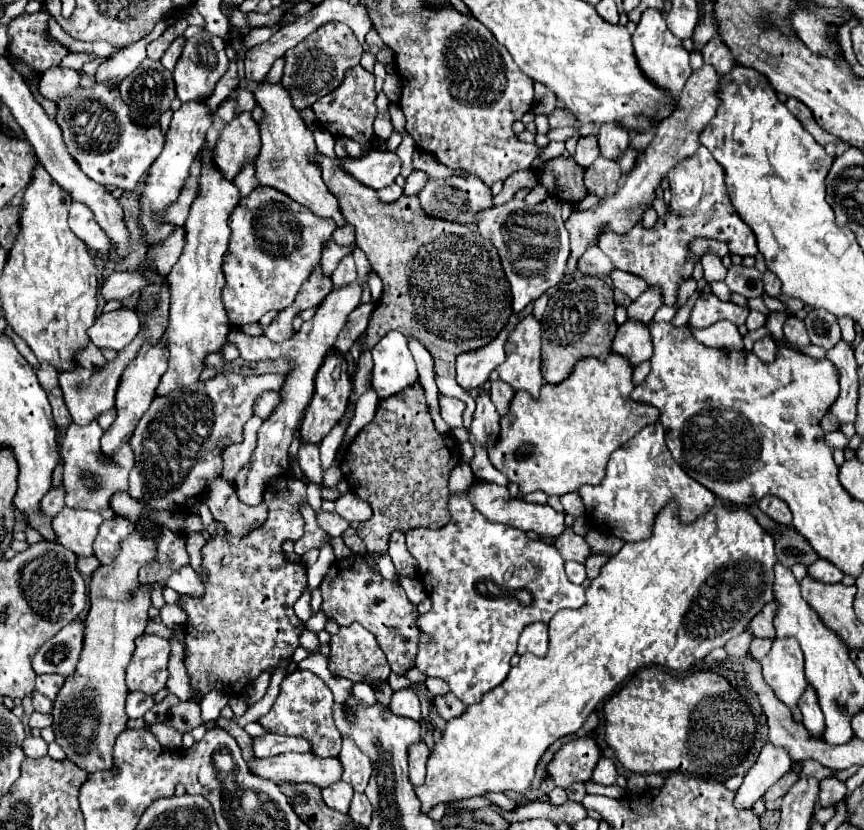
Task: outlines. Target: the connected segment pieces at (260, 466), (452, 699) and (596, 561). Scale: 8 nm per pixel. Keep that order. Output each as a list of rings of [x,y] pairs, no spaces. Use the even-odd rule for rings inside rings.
[[[352,282],[340,290],[334,290],[326,296],[326,300],[322,302],[318,314],[304,322],[302,328],[298,330],[290,340],[276,344],[270,342],[266,336],[248,336],[244,334],[240,328],[232,328],[232,332],[228,334],[228,342],[234,344],[240,352],[240,356],[245,361],[257,363],[262,360],[274,360],[274,358],[288,358],[295,362],[293,368],[287,373],[284,386],[280,390],[282,394],[282,404],[274,410],[274,414],[264,420],[262,428],[258,430],[258,446],[252,454],[252,460],[240,470],[240,474],[236,476],[234,484],[238,490],[238,498],[240,502],[248,504],[248,506],[256,506],[262,502],[262,492],[268,486],[268,482],[276,476],[280,476],[282,472],[288,470],[288,446],[292,442],[292,434],[298,428],[304,410],[312,398],[314,392],[314,376],[320,368],[320,364],[324,362],[324,356],[332,350],[338,332],[344,328],[348,314],[360,304],[360,284]]]
[[[448,692],[448,696],[436,696],[434,704],[444,720],[452,720],[466,710],[466,706],[460,704],[460,700],[456,700],[456,696],[452,696],[452,692]]]
[[[592,554],[592,556],[588,556],[588,560],[584,562],[586,570],[588,570],[588,578],[596,578],[598,572],[600,572],[600,568],[602,568],[602,564],[606,560],[608,560],[608,556],[604,556],[604,554]]]

